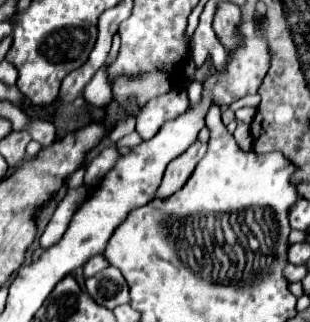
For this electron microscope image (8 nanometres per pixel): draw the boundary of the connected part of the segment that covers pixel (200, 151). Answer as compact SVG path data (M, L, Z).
M195 141L185 153L181 153L179 157L175 157L167 169L165 169L165 177L163 177L163 185L155 191L155 199L167 199L171 197L175 191L179 191L187 179L191 177L195 165L201 161L201 157L205 155L207 143L199 143Z

